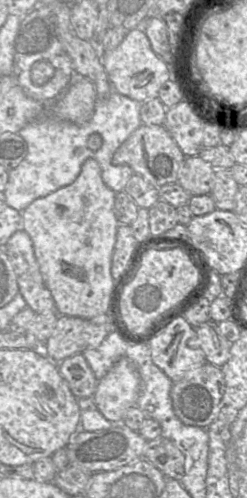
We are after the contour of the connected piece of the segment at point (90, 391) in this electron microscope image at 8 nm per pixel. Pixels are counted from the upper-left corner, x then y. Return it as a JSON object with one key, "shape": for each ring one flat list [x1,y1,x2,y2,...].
{"shape":[[82,354,68,357,58,363,61,376,78,399,92,399,99,379]]}

